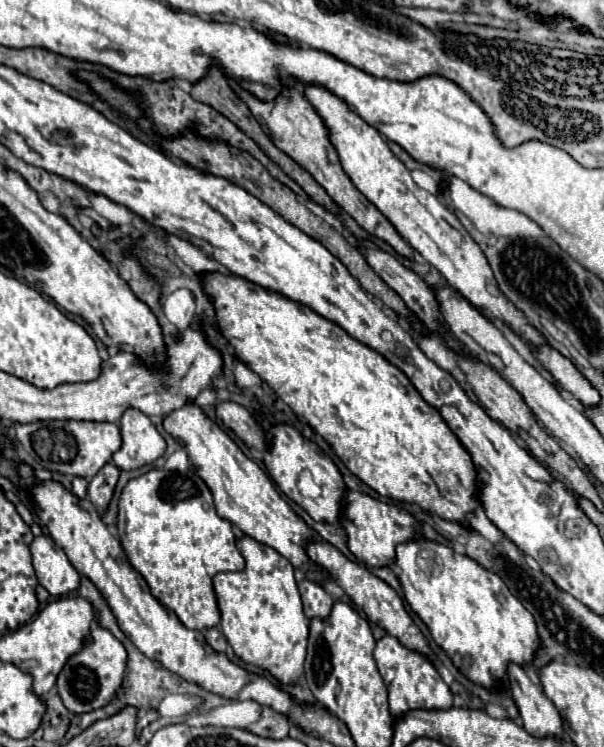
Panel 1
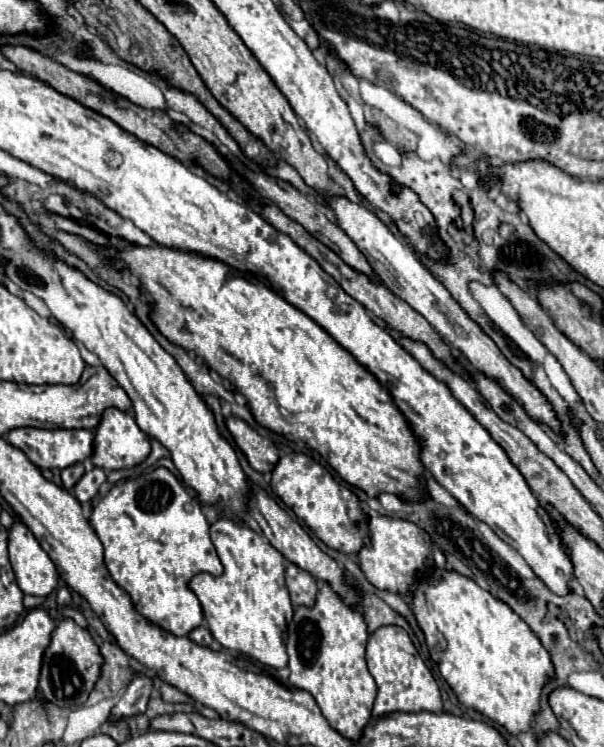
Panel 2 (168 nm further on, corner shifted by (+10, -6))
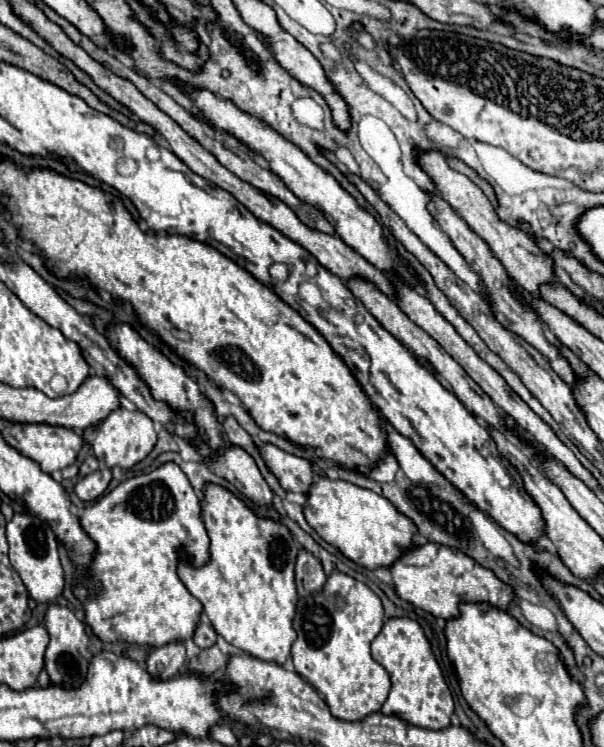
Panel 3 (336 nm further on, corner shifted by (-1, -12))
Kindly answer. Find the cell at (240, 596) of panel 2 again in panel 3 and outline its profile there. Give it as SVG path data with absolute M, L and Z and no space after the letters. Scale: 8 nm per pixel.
M208 484L204 490L206 506L202 508L204 524L210 536L210 556L212 562L204 568L192 568L190 564L178 566L178 576L184 586L196 596L202 606L204 614L210 618L214 630L226 638L232 646L240 648L242 652L276 664L286 664L290 658L290 646L296 640L296 632L292 620L296 616L296 582L294 582L294 562L296 562L296 544L290 530L272 520L272 518L258 518L240 498L228 492L222 486Z

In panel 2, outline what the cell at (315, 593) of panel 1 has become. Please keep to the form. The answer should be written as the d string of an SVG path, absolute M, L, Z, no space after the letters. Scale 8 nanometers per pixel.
M289 564L285 580L293 606L313 606L317 596L317 582L307 570L301 570L297 564Z

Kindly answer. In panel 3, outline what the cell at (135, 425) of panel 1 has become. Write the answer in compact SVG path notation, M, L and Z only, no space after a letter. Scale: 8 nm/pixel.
M118 408L110 412L108 418L98 426L96 438L92 442L92 450L94 450L94 456L102 460L108 468L118 466L128 470L140 460L144 460L154 450L154 444L156 444L156 432L154 432L152 420L144 412L130 412L126 408Z

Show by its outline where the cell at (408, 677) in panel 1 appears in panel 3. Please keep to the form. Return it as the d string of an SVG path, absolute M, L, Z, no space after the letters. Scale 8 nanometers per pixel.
M410 618L386 620L382 632L372 642L372 658L386 668L392 680L392 690L382 706L382 714L398 716L410 724L432 730L440 730L450 724L450 716L454 712L452 694L418 622Z

